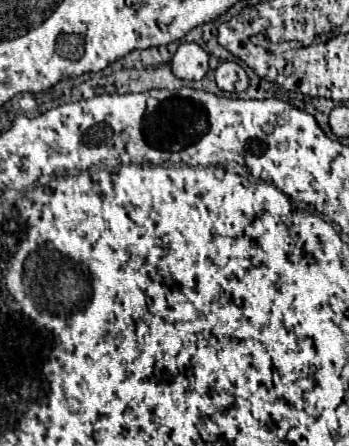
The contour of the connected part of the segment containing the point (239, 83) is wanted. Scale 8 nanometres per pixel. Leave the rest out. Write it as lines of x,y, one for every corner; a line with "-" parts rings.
222,62
216,70
216,84
224,92
244,92
248,88
248,76
236,62

